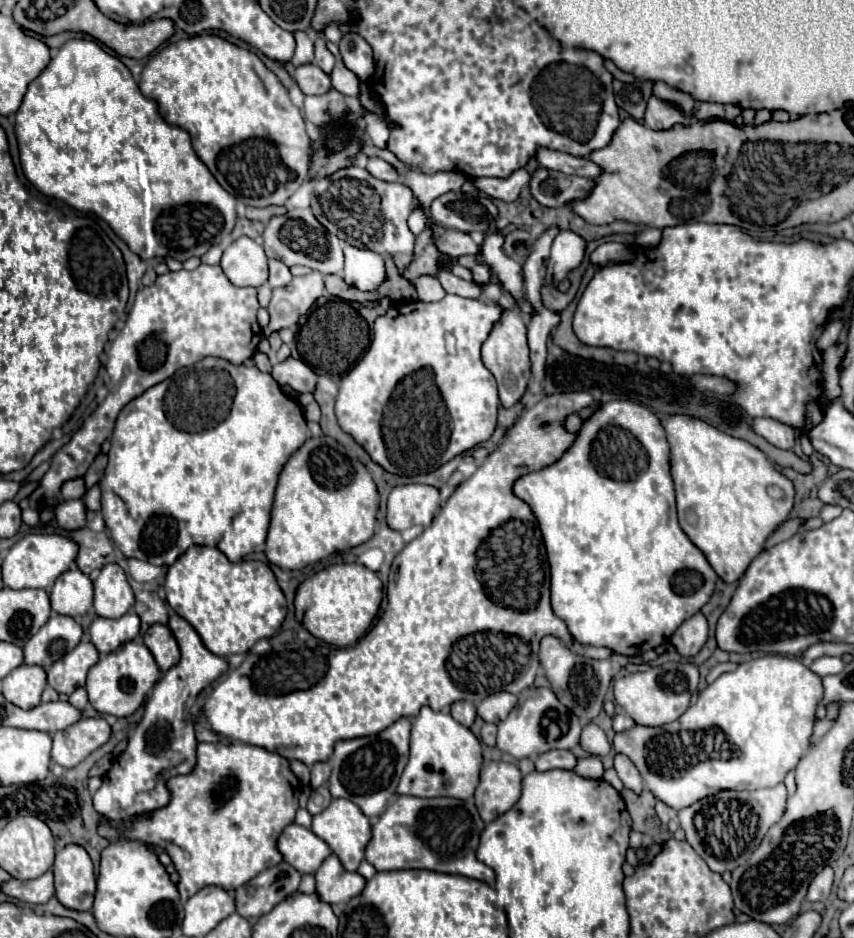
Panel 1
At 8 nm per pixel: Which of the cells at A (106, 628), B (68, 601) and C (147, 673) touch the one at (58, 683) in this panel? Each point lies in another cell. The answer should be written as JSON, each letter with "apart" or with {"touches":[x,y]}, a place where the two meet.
{"A":{"touches":[94,645]},"B":"apart","C":{"touches":[89,669]}}

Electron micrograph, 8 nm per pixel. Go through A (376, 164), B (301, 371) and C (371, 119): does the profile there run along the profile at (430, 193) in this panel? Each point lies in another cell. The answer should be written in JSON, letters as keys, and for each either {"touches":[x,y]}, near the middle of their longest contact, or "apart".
{"A":{"touches":[388,162]},"B":"apart","C":{"touches":[379,147]}}

